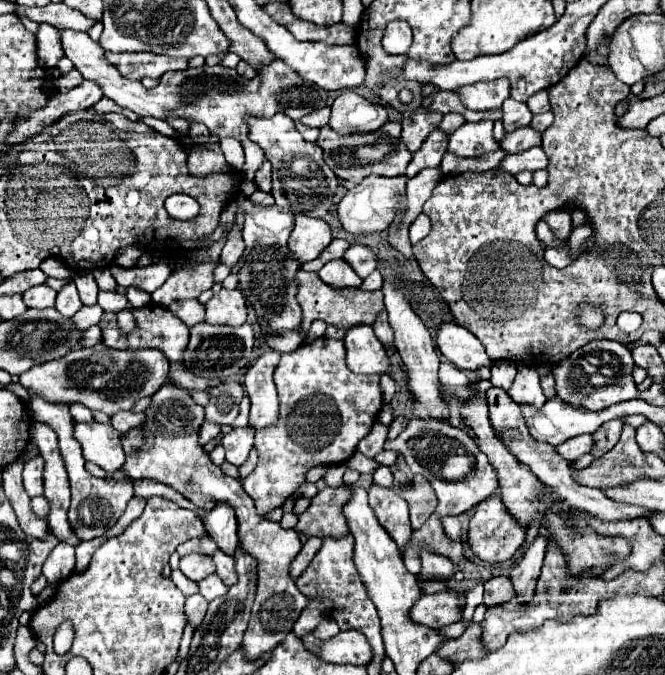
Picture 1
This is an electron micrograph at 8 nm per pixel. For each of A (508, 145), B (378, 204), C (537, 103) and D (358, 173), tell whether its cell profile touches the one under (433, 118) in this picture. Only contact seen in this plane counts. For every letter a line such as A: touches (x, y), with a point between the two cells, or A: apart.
A: apart
B: apart
C: apart
D: touches (402, 140)

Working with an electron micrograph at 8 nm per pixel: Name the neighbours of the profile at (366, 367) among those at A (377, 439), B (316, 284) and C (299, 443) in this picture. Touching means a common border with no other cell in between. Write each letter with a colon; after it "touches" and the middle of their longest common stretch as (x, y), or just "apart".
A: apart
B: touches (358, 325)
C: touches (350, 368)

